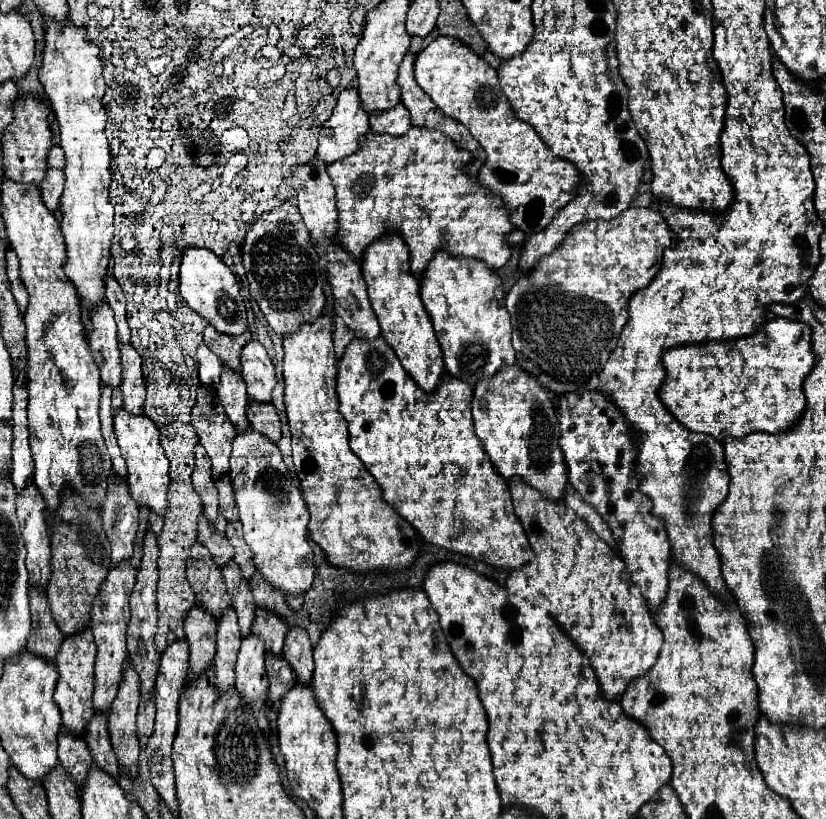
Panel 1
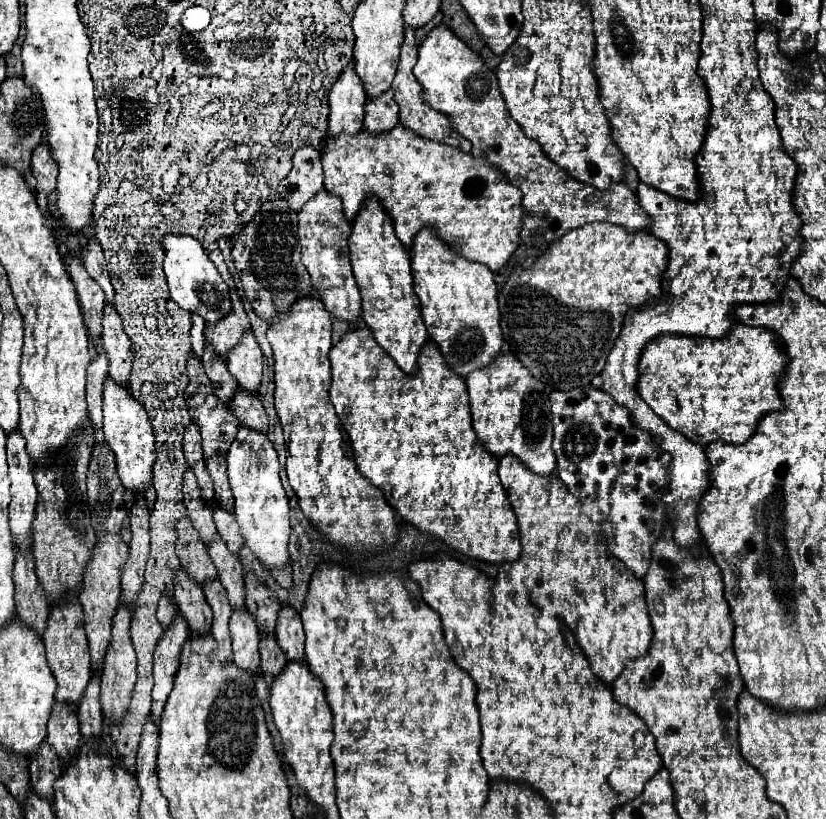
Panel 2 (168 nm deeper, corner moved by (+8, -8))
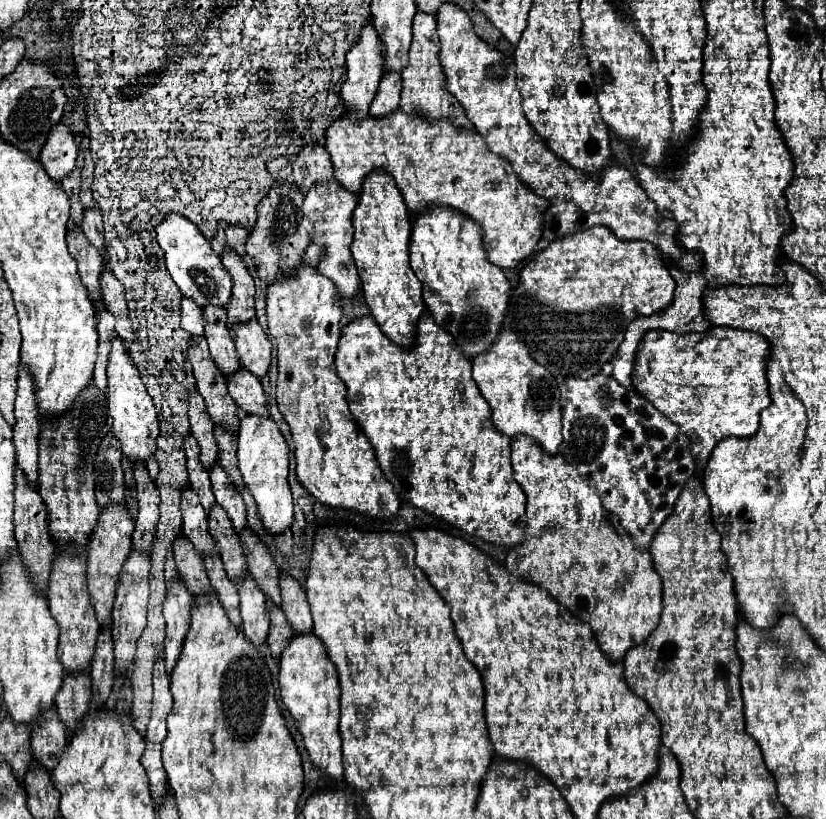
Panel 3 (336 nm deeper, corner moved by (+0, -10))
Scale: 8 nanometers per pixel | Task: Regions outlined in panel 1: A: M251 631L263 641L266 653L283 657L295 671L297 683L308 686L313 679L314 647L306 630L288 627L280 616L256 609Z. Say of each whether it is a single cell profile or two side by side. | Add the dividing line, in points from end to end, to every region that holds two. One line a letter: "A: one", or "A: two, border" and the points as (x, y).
A: two, border (290, 627), (286, 631), (283, 641), (282, 656)

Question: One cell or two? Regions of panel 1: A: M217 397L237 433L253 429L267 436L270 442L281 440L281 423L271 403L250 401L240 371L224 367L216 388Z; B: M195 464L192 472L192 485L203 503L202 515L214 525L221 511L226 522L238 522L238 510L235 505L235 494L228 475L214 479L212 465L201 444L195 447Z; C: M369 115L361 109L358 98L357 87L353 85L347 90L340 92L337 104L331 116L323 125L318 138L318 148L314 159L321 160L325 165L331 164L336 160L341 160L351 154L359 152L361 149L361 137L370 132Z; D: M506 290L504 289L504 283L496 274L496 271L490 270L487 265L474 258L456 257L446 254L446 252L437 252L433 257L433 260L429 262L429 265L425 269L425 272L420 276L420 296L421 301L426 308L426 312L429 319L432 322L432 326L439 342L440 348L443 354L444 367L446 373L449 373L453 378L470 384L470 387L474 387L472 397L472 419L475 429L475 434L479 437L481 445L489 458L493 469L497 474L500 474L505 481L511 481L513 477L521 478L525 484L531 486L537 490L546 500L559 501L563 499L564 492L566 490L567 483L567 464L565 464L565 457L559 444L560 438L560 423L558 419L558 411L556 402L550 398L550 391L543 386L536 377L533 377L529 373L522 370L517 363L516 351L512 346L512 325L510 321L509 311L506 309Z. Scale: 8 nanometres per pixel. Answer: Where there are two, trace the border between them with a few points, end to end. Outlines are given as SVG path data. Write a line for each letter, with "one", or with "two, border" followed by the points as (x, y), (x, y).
A: two, border (250, 401), (245, 410), (250, 428)
B: two, border (214, 479), (213, 483), (217, 491), (217, 507), (220, 510)
C: one
D: two, border (515, 365), (504, 365), (491, 377), (482, 379), (473, 386)

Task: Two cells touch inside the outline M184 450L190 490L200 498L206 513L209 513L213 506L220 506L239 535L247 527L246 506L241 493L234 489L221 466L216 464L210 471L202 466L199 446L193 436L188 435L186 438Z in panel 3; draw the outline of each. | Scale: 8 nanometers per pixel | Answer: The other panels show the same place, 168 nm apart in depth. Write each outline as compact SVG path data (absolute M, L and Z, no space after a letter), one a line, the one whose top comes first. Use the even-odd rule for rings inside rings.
M188 435L184 443L185 455L187 458L188 482L190 490L200 498L201 506L209 513L216 505L216 498L213 494L210 481L210 471L202 466L200 451L197 441L193 436Z
M217 464L210 470L210 481L216 498L216 505L226 512L230 525L239 535L247 527L246 506L241 493L234 489L233 483L226 477L221 466Z

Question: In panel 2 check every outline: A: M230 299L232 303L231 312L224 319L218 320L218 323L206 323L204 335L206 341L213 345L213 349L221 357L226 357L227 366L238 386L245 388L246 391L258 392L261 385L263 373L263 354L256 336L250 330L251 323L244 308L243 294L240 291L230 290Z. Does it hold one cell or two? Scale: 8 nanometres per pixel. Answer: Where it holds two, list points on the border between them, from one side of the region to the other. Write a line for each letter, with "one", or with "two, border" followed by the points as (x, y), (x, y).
A: two, border (249, 330), (226, 353), (226, 356)

